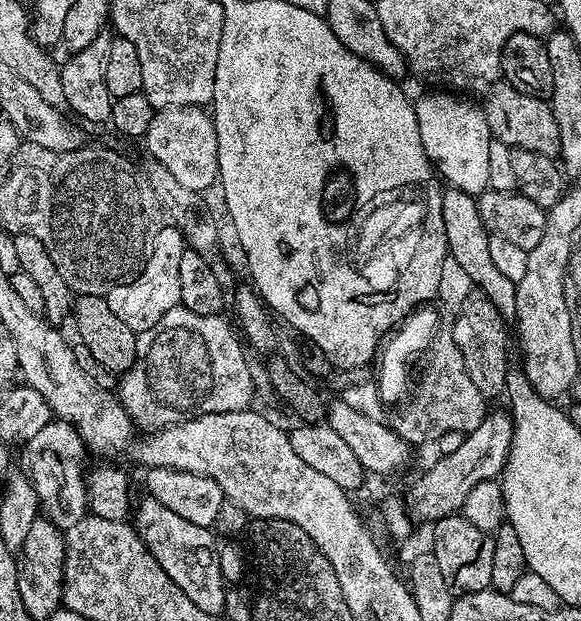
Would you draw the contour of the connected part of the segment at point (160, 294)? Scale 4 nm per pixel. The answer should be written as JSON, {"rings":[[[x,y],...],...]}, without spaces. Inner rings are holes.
{"rings":[[[165,225],[158,233],[158,237],[154,237],[150,261],[146,261],[146,269],[142,269],[140,276],[130,280],[129,283],[108,288],[106,292],[108,304],[114,312],[114,317],[122,320],[122,325],[139,333],[158,325],[158,321],[162,321],[162,317],[166,317],[170,309],[181,306],[182,284],[178,278],[178,268],[185,250],[183,234],[173,225]]]}

